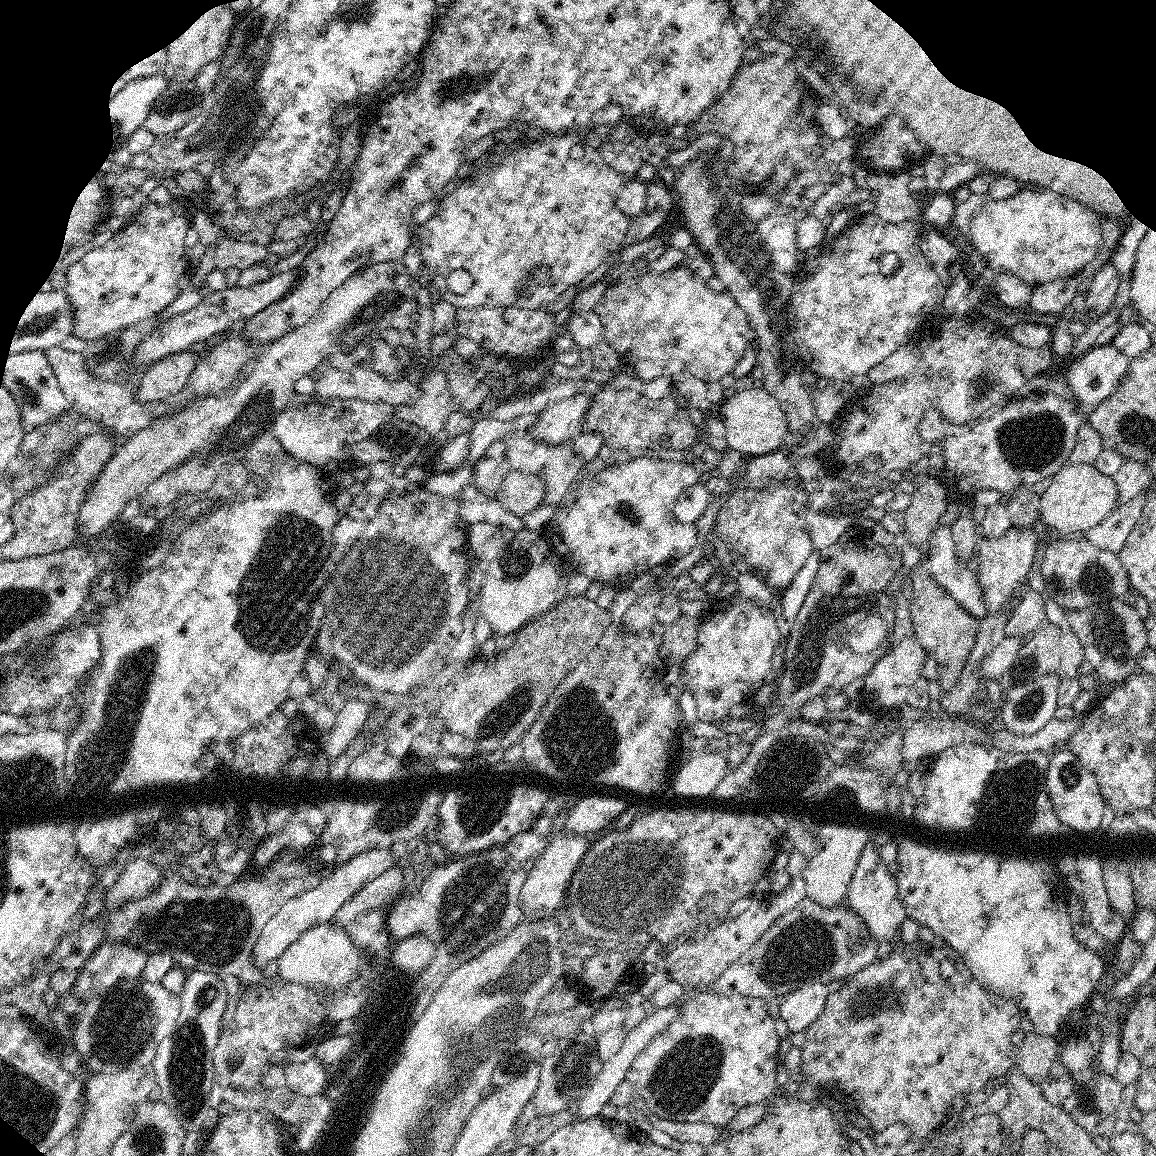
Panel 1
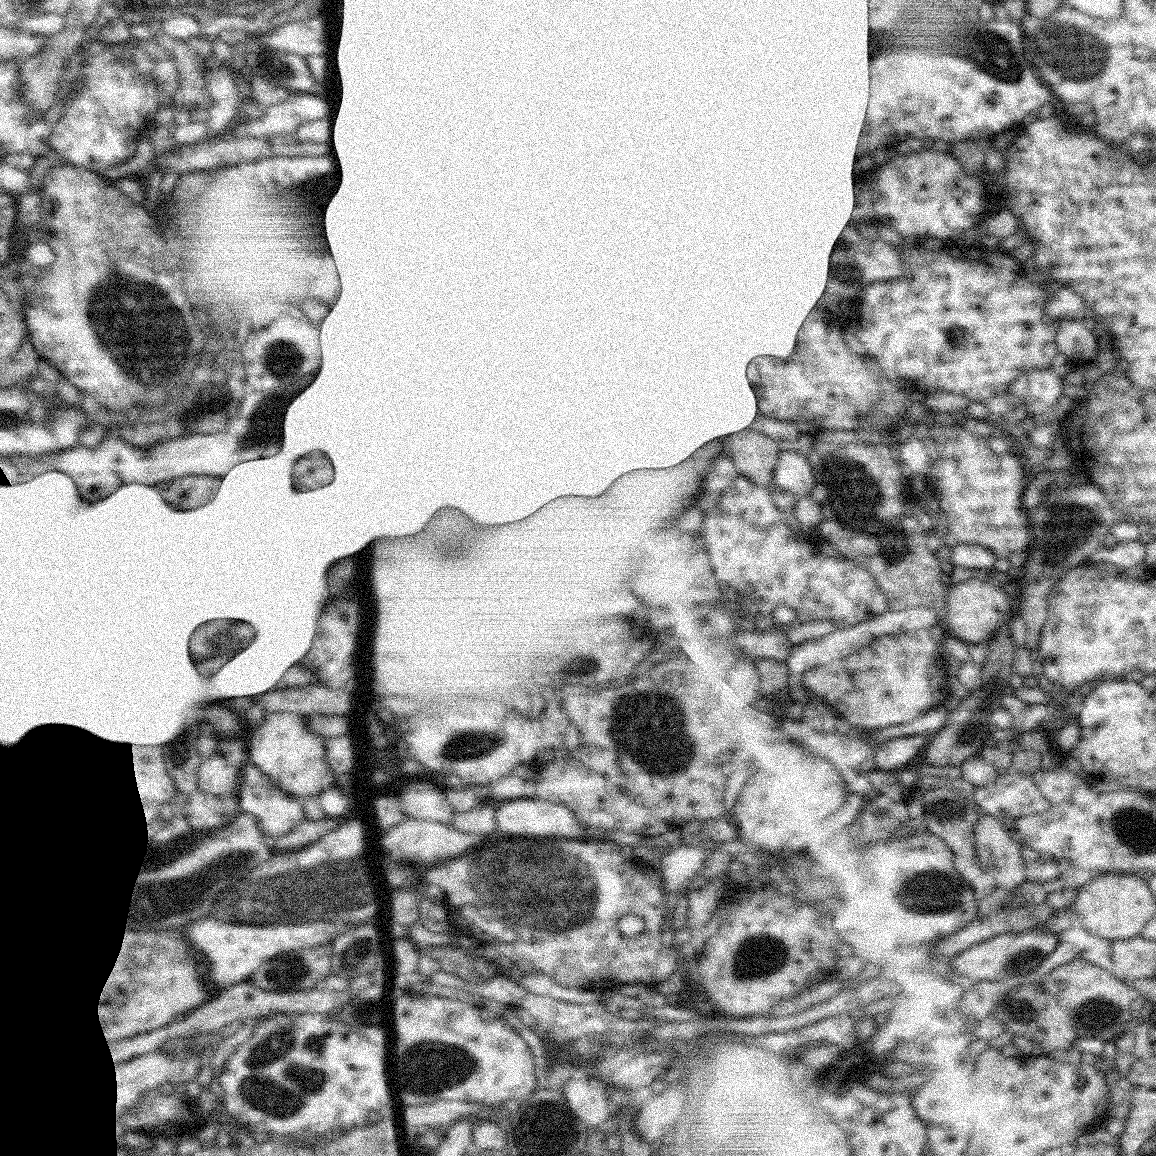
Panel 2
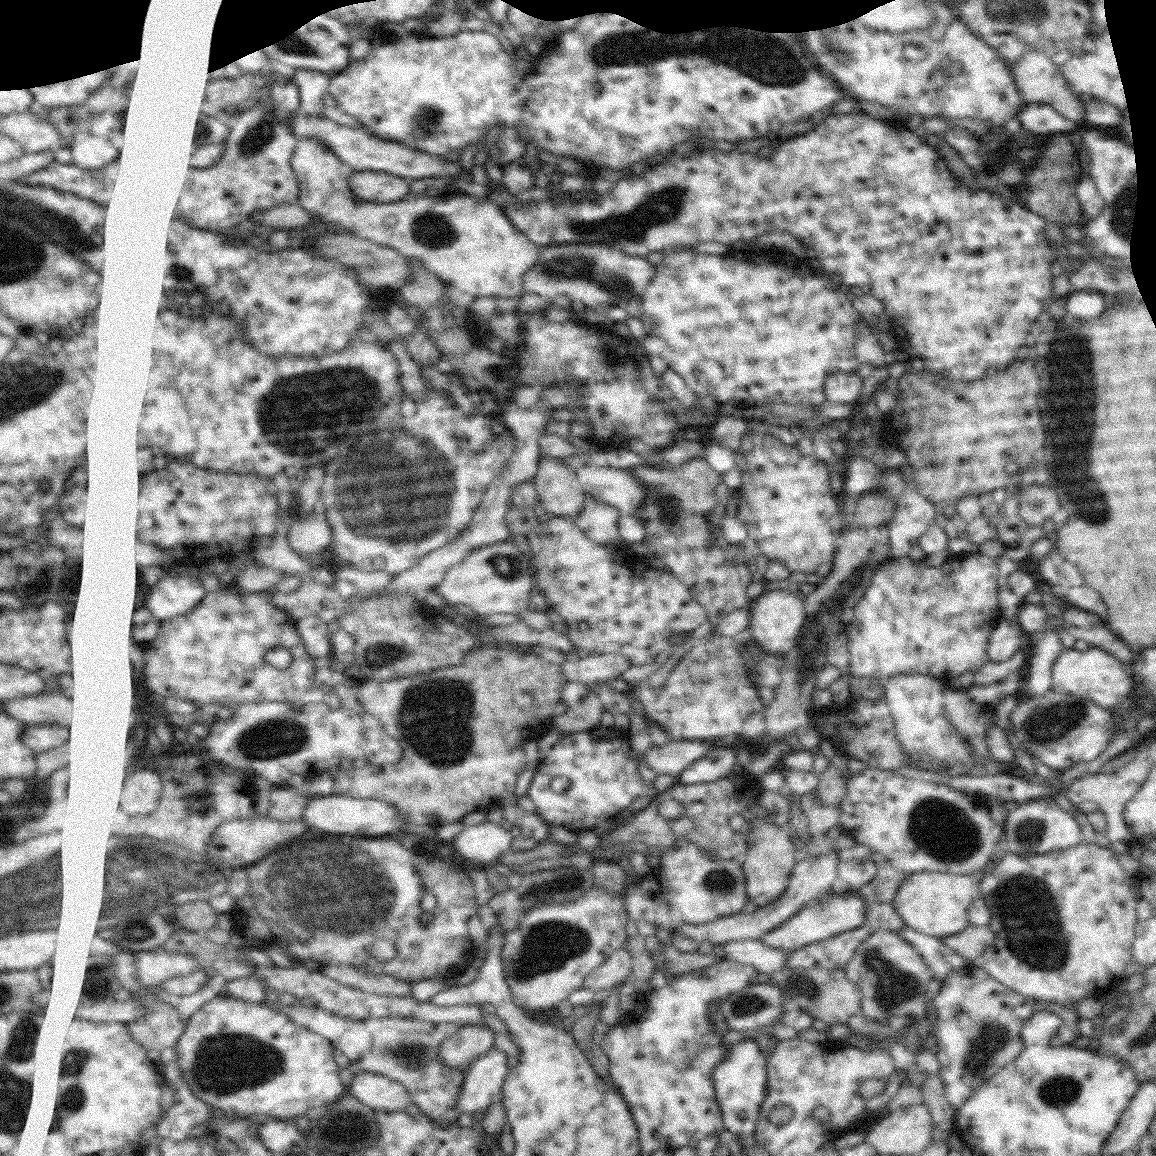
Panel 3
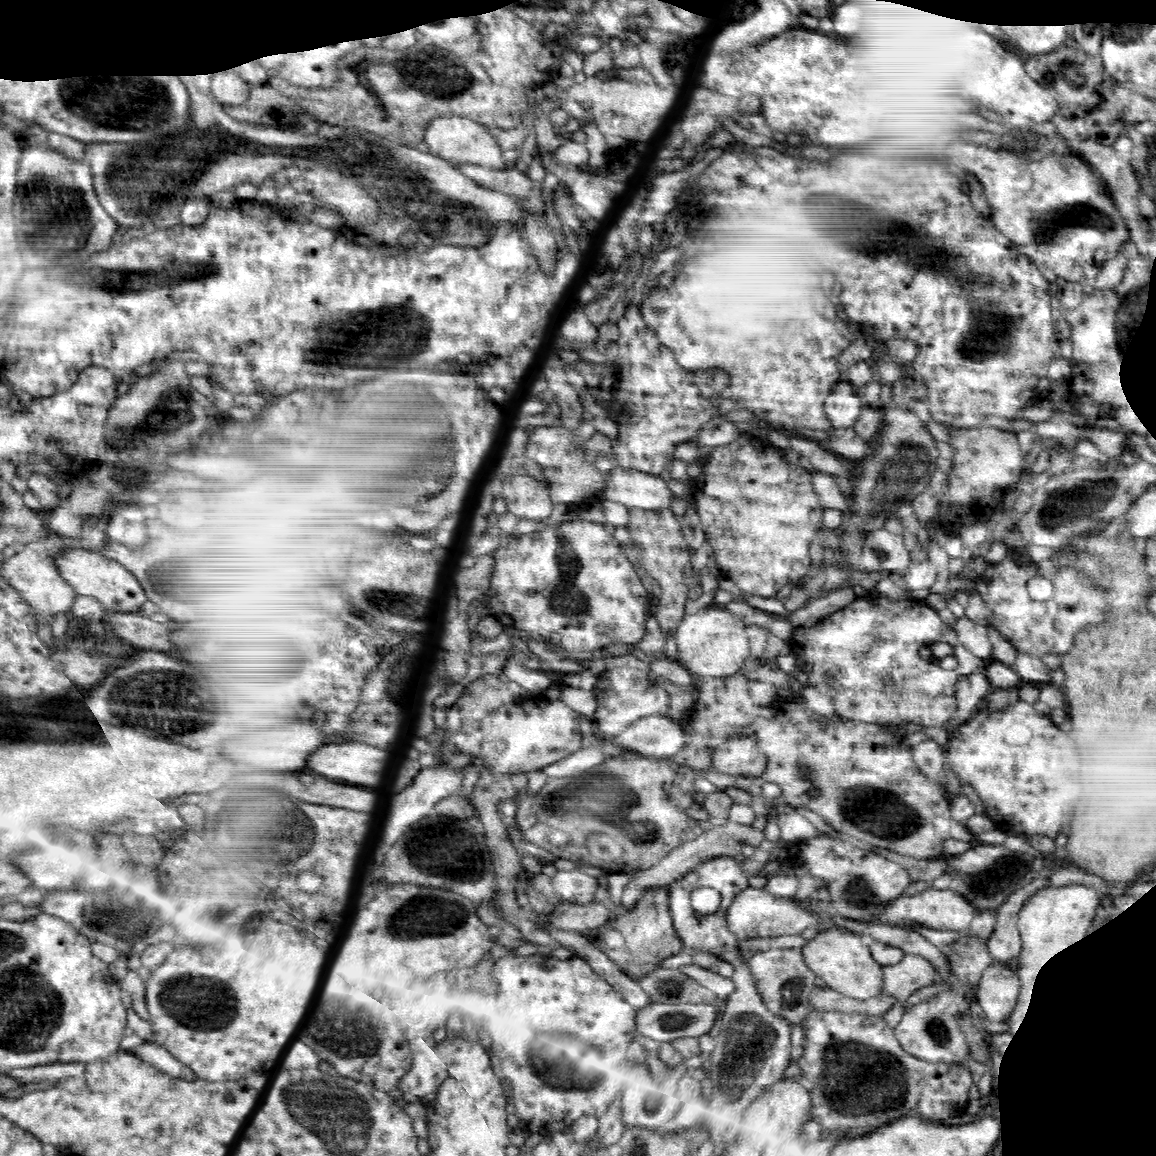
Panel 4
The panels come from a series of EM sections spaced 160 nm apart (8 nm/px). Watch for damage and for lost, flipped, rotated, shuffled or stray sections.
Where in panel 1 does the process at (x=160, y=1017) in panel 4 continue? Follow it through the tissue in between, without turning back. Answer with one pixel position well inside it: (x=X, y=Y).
(x=721, y=1054)

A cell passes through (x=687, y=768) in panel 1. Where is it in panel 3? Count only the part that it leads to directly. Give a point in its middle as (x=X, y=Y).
(x=483, y=844)

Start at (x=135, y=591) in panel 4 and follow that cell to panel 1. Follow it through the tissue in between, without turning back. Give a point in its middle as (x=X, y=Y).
(x=296, y=915)

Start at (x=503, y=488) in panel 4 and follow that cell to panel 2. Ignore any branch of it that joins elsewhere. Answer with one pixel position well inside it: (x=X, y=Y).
(x=757, y=457)

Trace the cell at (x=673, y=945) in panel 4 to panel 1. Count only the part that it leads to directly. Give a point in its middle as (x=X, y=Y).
(x=945, y=628)

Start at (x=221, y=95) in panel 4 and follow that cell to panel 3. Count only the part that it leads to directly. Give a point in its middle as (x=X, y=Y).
(x=91, y=152)

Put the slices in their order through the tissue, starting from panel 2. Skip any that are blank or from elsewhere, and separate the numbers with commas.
2, 3, 1, 4

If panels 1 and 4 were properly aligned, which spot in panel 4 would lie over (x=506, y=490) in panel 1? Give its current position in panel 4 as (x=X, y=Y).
(x=509, y=468)

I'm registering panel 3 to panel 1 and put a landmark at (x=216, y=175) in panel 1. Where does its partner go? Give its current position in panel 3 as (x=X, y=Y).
(x=551, y=72)

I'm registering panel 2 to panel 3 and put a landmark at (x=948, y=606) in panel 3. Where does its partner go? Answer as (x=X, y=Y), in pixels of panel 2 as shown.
(x=1153, y=608)

